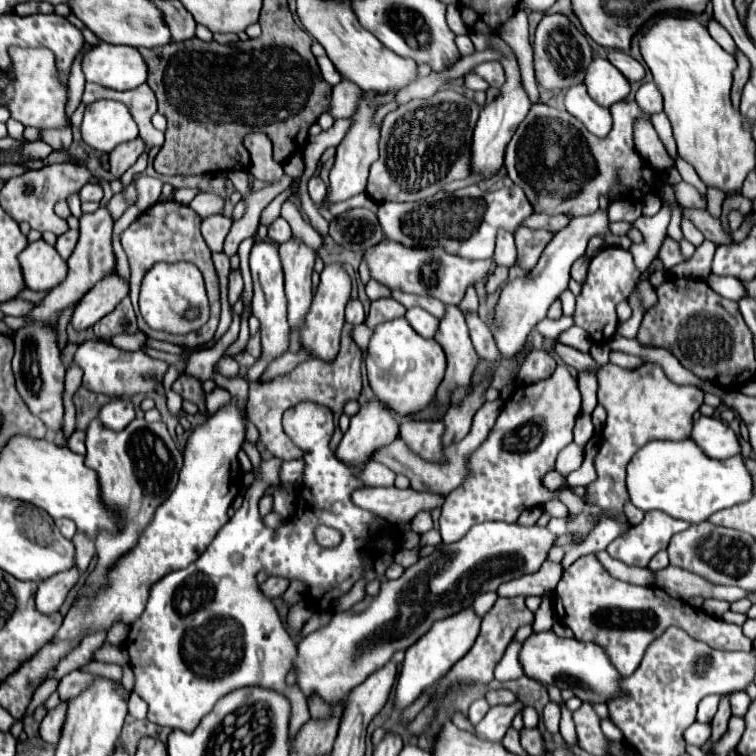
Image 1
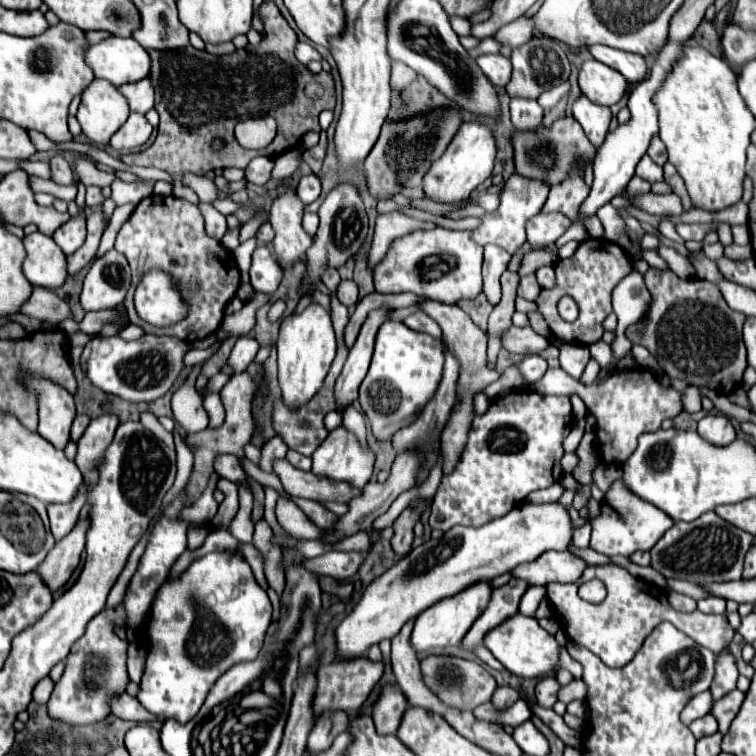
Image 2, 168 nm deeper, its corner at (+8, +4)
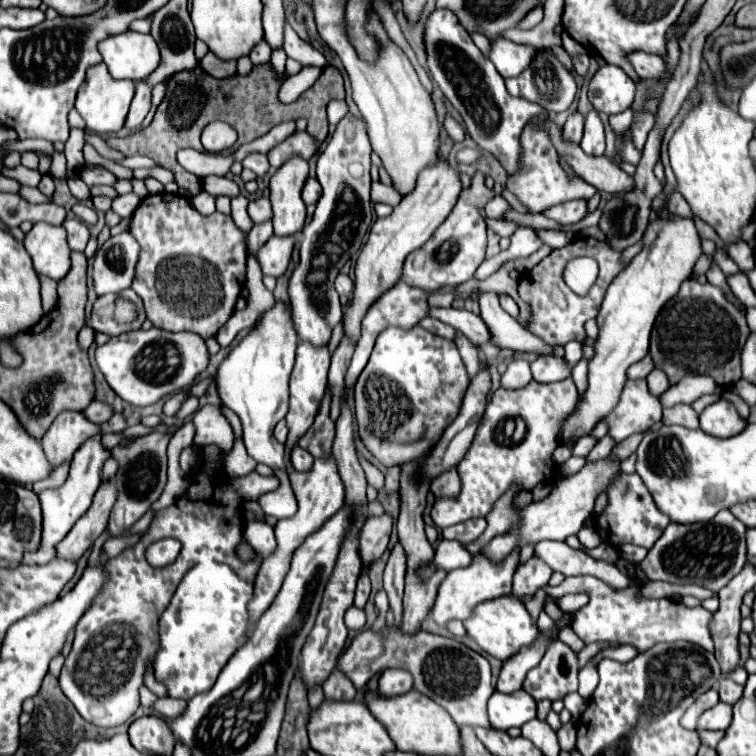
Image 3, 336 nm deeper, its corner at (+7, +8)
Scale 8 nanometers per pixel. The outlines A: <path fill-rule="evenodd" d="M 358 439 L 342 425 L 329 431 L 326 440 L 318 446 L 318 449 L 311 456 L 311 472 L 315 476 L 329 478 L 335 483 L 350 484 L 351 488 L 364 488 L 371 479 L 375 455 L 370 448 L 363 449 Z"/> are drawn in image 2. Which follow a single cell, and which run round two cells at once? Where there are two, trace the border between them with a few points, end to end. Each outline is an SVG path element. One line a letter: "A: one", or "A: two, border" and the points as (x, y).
A: one

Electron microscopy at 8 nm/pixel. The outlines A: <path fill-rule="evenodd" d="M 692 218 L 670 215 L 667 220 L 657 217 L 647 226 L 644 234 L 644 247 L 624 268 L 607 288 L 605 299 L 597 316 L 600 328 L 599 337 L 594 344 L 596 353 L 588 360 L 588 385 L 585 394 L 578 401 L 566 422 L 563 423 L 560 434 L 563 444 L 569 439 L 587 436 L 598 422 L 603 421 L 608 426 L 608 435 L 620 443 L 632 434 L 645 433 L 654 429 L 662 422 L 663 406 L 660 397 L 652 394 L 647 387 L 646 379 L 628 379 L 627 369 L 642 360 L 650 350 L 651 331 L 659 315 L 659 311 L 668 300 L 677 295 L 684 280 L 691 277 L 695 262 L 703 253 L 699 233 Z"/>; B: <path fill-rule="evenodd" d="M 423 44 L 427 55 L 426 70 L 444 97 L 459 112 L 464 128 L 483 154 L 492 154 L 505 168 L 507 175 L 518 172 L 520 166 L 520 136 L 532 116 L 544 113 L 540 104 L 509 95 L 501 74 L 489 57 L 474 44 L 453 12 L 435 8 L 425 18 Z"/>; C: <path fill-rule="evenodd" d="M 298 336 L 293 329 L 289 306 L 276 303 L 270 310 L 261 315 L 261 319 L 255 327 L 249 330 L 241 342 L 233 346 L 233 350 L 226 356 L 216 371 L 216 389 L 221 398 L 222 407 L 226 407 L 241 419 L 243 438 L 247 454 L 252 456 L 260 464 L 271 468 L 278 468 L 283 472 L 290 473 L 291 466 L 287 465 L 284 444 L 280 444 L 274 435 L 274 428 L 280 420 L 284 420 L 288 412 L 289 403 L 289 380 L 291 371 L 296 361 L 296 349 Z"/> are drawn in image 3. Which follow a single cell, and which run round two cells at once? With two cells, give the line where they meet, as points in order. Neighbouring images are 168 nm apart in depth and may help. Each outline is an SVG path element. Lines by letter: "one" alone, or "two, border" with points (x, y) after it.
A: two, border (627, 378), (615, 405), (602, 420)
B: one
C: one

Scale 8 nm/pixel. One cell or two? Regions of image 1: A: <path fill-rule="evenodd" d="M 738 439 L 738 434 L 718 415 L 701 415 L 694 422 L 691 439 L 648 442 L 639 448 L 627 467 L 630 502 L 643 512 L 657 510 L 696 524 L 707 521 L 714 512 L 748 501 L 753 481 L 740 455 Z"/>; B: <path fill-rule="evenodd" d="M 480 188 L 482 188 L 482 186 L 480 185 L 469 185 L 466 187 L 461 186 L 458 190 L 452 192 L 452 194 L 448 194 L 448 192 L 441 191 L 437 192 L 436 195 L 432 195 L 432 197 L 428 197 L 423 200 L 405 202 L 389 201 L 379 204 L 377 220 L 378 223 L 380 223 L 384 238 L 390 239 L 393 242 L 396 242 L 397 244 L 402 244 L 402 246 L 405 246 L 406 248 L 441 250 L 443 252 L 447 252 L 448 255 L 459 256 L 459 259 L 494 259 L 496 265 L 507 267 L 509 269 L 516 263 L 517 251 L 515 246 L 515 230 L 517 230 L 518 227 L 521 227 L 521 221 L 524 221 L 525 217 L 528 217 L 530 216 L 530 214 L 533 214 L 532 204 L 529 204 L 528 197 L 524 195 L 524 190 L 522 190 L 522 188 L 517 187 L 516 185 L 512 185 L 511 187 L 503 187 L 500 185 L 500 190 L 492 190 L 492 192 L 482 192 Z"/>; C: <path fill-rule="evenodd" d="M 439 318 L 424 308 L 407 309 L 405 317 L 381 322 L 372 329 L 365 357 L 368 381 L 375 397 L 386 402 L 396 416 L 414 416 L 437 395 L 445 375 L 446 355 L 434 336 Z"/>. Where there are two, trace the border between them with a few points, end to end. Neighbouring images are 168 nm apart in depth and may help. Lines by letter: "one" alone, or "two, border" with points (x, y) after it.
A: two, border (691, 438), (706, 455), (713, 458), (739, 455)
B: two, border (514, 233), (502, 228), (496, 233), (492, 258)
C: two, border (405, 316), (405, 319), (422, 336), (433, 337)

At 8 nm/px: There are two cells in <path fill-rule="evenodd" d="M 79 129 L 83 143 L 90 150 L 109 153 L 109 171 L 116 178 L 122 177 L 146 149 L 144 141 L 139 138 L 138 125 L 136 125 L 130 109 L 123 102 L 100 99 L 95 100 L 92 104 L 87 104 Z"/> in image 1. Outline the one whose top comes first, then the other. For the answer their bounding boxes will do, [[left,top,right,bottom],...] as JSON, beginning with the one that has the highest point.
[[81,99,139,153],[109,137,146,178]]

